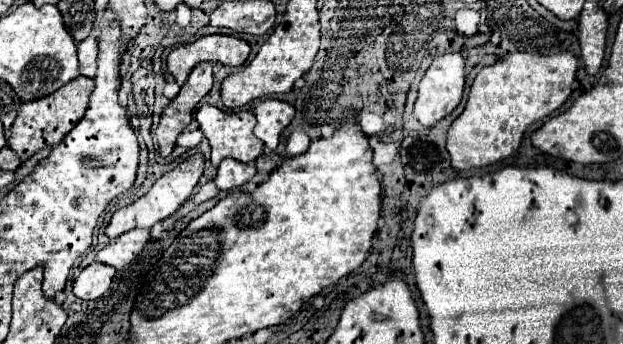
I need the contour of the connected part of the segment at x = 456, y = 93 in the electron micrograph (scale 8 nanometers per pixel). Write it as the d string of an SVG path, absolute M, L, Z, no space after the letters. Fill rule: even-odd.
M443 53L435 57L419 83L417 101L415 101L415 117L425 127L433 127L437 121L441 121L461 103L463 89L465 89L465 63L461 53Z

